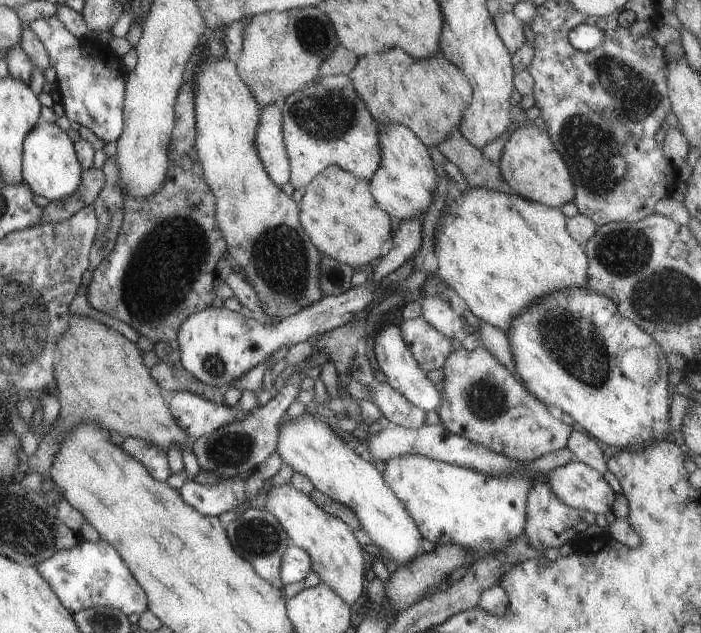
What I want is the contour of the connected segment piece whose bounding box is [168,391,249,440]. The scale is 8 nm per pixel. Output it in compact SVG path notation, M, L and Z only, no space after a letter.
M178 391L168 404L174 420L183 428L190 439L208 436L220 426L242 420L248 412L240 412L225 402L216 404L193 392Z

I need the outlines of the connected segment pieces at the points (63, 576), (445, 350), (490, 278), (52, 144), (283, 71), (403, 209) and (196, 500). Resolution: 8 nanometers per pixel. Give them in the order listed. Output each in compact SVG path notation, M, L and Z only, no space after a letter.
M82 539L70 550L58 550L48 560L35 566L42 578L52 587L60 602L72 613L80 610L102 606L130 614L142 614L148 609L148 597L144 589L120 554L106 540L89 542Z
M423 316L404 320L399 326L404 343L425 373L444 366L453 351L451 338L436 330Z
M488 188L466 190L445 208L434 228L434 254L438 259L435 273L464 298L480 320L508 333L512 320L546 294L588 287L588 256L583 246L570 236L566 220L558 207L534 202L516 193L506 194Z
M37 124L33 131L26 136L24 144L24 176L23 180L28 184L34 194L44 196L48 200L66 198L72 192L78 190L82 180L82 166L78 162L74 143L70 140L66 131L54 124Z
M322 6L312 8L293 8L277 13L265 12L253 16L243 32L243 47L235 58L238 74L250 88L261 108L268 104L281 103L283 99L318 80L318 68L340 45L335 28Z
M378 122L382 160L374 176L370 178L374 200L382 210L398 220L423 218L432 204L438 188L438 177L434 161L428 154L427 146L404 124L384 124Z
M238 474L225 478L216 485L186 480L179 492L182 500L202 516L218 517L222 512L234 510L242 504L247 505L248 477L248 474Z

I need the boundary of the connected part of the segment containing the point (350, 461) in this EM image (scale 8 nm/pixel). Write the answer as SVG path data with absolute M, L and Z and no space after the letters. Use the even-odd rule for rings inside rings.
M305 413L280 422L277 452L294 472L308 476L316 489L354 510L360 526L368 533L372 543L384 552L381 558L390 567L404 566L423 552L423 536L414 518L408 514L390 485L386 484L383 474L372 463L356 454L348 442L332 430L331 424L324 417Z

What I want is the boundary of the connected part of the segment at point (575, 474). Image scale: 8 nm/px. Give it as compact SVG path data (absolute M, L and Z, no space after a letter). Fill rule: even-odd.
M572 460L564 466L552 468L548 474L538 476L532 482L532 488L536 488L538 484L544 484L544 482L552 488L550 492L554 492L556 498L566 506L591 512L595 515L612 511L611 505L614 504L614 498L616 498L614 489L610 486L605 475L600 474L598 470L582 461Z

